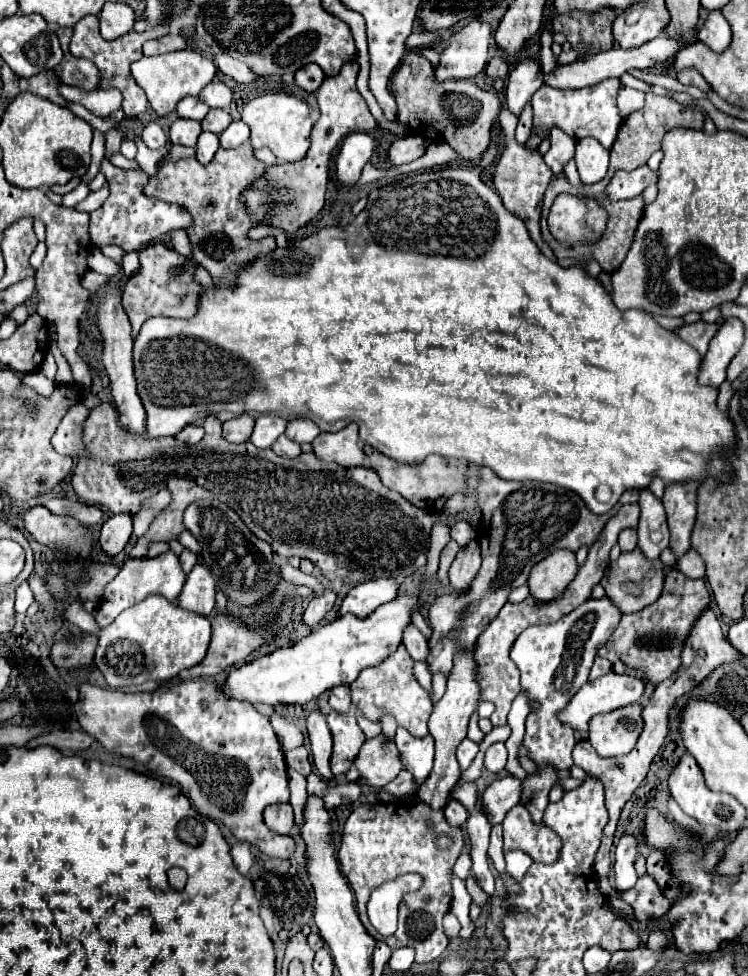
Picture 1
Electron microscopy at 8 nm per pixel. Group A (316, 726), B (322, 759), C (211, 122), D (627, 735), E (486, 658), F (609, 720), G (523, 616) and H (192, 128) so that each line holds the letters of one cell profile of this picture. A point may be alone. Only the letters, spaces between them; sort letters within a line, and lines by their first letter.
A B
C
D F
E G
H

